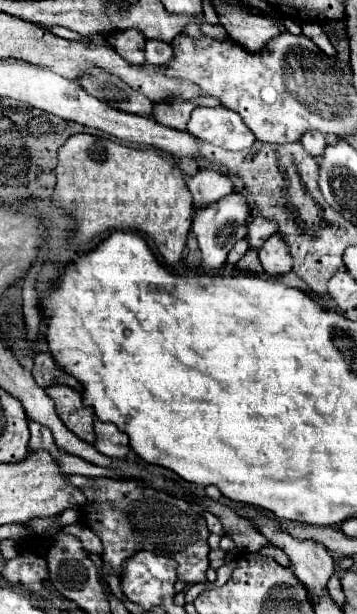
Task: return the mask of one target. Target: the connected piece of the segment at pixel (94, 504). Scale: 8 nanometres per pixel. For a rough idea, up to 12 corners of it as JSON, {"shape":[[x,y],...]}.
{"shape":[[99,477],[81,521],[115,575],[129,555],[177,561],[195,585],[209,531],[193,503]]}

